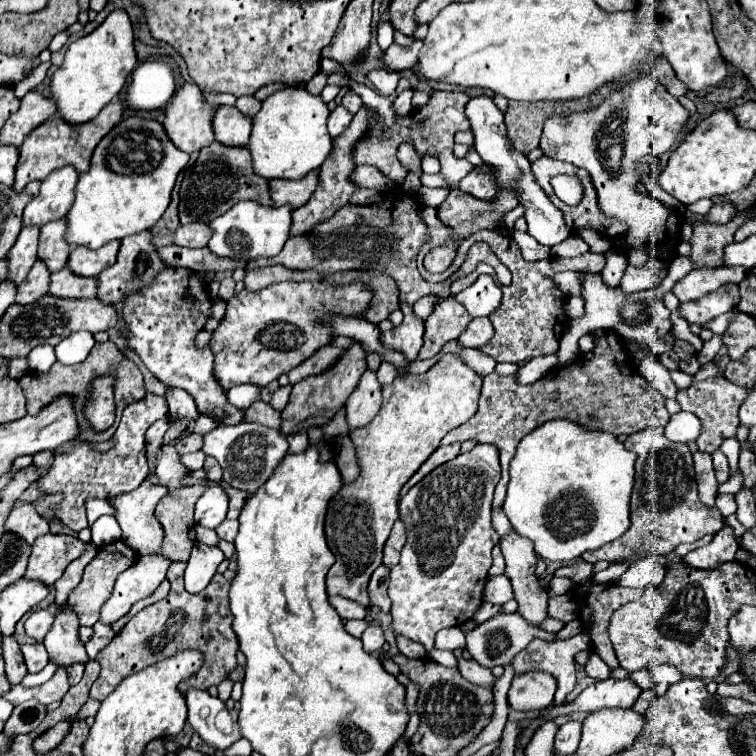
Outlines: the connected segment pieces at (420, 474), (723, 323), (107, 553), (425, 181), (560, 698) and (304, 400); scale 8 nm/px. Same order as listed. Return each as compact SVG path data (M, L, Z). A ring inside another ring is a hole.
M456 442L456 444L448 444L448 446L440 446L440 448L436 448L436 452L416 470L416 474L410 478L410 482L408 482L408 486L404 486L402 488L402 494L406 494L416 482L420 482L428 472L432 472L436 466L440 466L440 464L444 464L444 462L448 462L448 460L452 460L452 458L456 458L458 454L460 454L460 442Z
M734 308L734 310L730 310L730 312L726 312L726 314L722 314L722 316L718 316L718 318L714 318L710 324L706 324L704 328L708 328L708 330L712 330L714 334L722 334L722 330L728 326L728 322L736 316L736 314L740 314L738 312L738 308Z
M120 542L106 544L106 546L98 548L98 554L90 560L90 564L84 570L82 582L68 596L68 606L72 606L72 610L76 610L76 616L80 620L80 626L94 626L98 622L100 608L108 600L108 596L112 592L112 586L114 586L114 582L118 578L118 574L124 572L126 568L130 568L136 562L136 558L138 558L136 552L130 546L120 544Z
M422 174L420 180L422 180L422 186L430 186L430 188L440 188L440 186L446 188L448 186L440 174Z
M586 632L576 634L568 640L556 640L556 642L542 642L532 640L520 654L514 656L512 666L514 674L526 674L532 670L548 672L556 678L558 690L556 690L556 702L562 704L566 696L576 686L576 668L574 668L574 656L580 650L590 648L590 636Z
M354 342L352 346L348 346L344 350L340 362L336 362L336 366L332 366L332 370L324 370L312 378L304 378L304 382L298 382L292 388L288 406L282 410L282 434L296 432L296 428L302 428L302 424L306 424L306 420L312 416L328 414L328 418L330 418L338 408L342 408L346 404L348 396L358 386L360 376L364 374L366 368L368 368L366 352L364 352L360 342Z

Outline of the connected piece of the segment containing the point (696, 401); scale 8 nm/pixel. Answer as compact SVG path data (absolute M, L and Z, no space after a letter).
M710 378L710 380L704 380L704 382L698 382L698 384L692 384L690 388L686 390L680 390L676 400L678 404L682 406L682 410L686 412L694 412L696 416L700 416L704 428L702 428L702 434L698 436L696 444L700 448L700 452L706 452L706 454L712 454L720 448L720 444L726 440L726 438L732 438L736 436L736 430L738 430L738 410L740 406L744 404L744 398L748 398L748 392L732 382L728 382L726 378Z

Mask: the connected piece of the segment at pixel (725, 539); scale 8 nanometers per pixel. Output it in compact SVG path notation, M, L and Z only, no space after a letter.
M724 526L716 536L714 540L704 546L704 548L698 548L690 554L686 554L684 558L684 564L692 566L692 568L702 568L702 570L710 570L710 568L716 568L724 562L730 562L734 560L736 552L740 550L740 544L734 536L734 530L732 526Z

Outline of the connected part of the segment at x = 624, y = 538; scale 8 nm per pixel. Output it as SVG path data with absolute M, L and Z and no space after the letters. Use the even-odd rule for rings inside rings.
M644 428L636 434L630 434L624 442L624 446L638 454L636 460L636 484L632 492L632 506L630 506L630 518L632 526L614 542L604 544L598 550L588 550L582 554L586 562L620 562L626 558L642 556L642 554L668 554L676 546L684 542L696 542L706 534L716 534L722 526L722 514L712 512L704 502L698 498L696 490L696 478L692 470L692 454L686 444L674 444L668 442L664 436L664 428ZM654 454L662 456L662 462L650 462Z

